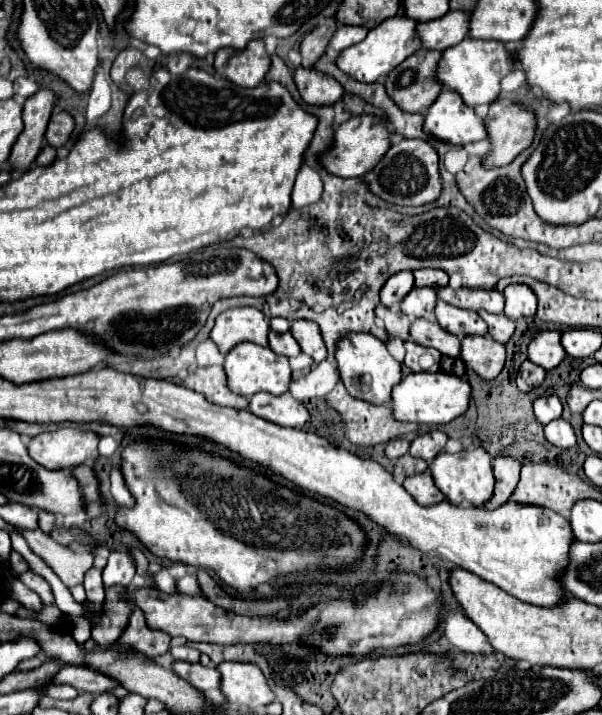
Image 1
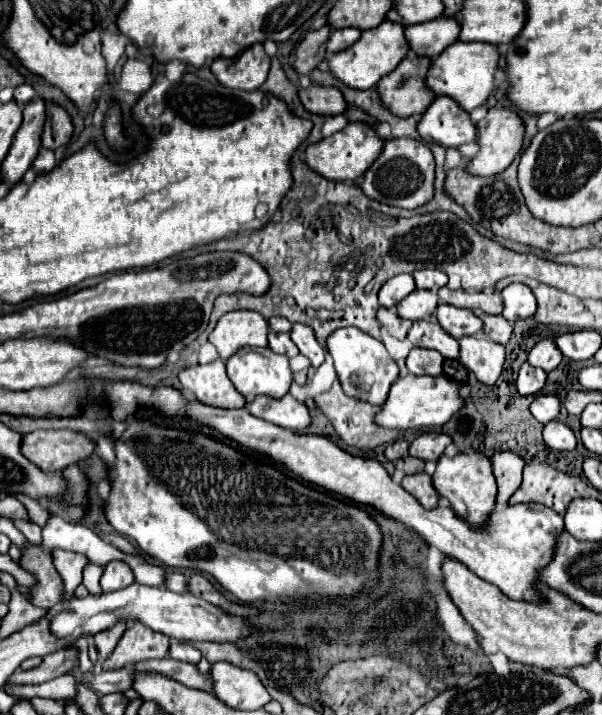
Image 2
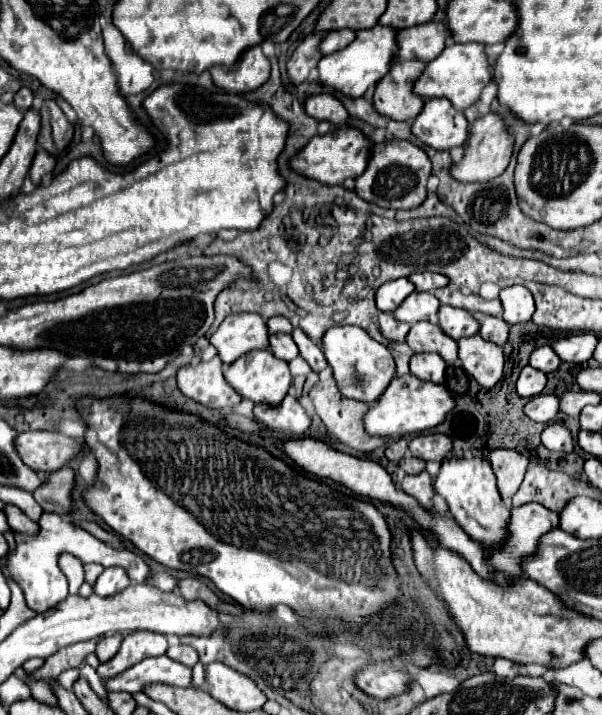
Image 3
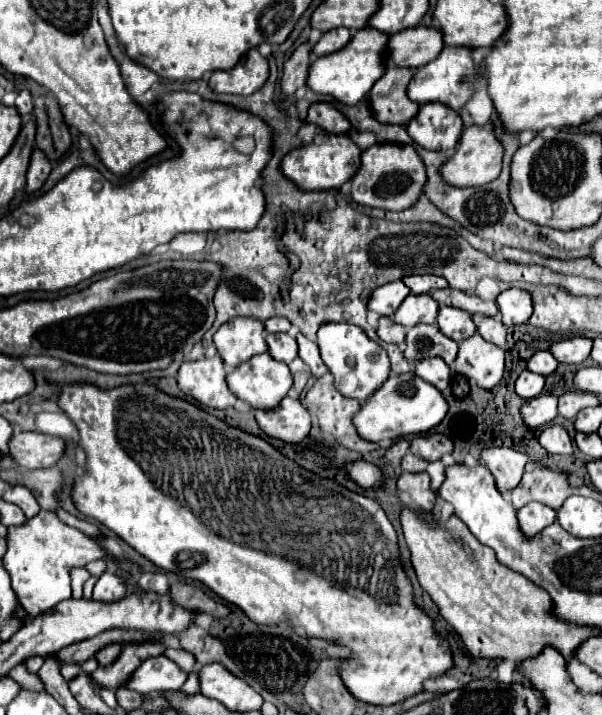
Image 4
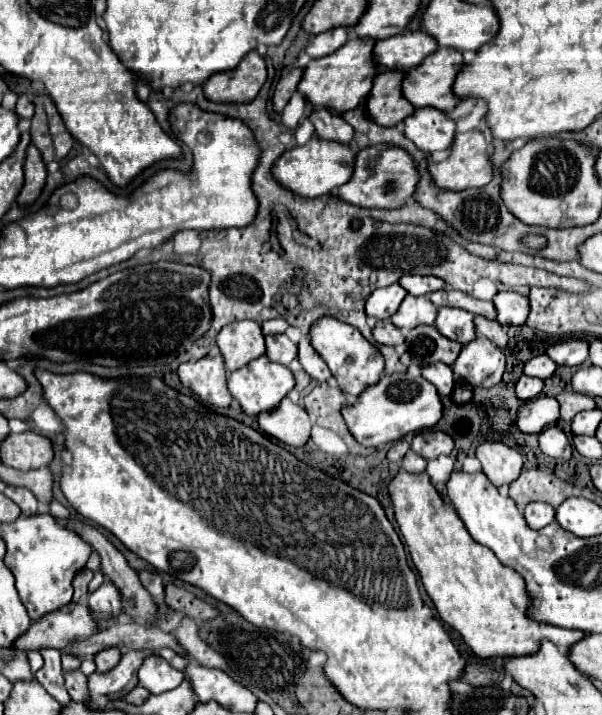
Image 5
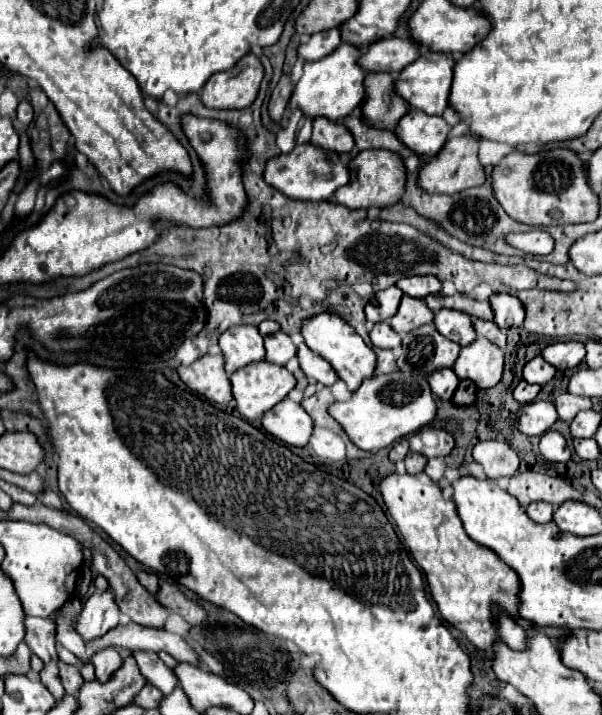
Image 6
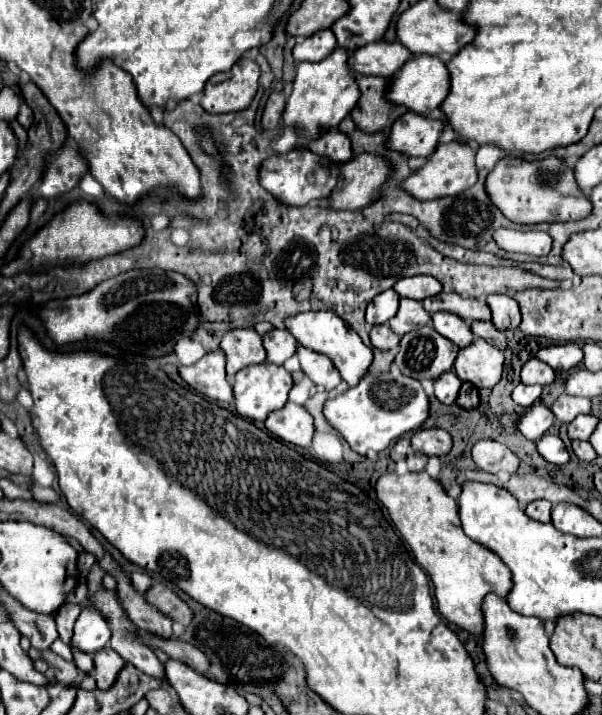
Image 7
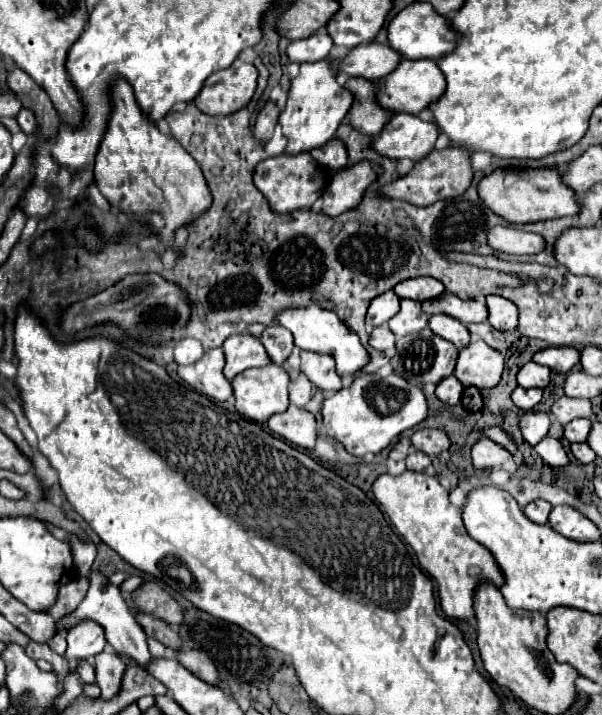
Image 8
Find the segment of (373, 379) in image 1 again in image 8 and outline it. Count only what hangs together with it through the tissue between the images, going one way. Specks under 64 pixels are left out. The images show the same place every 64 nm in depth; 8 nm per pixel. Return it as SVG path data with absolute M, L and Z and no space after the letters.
M308 306L306 310L286 310L280 314L278 322L292 332L294 344L298 348L332 356L340 376L354 376L370 362L370 354L362 346L360 338L354 334L354 330L348 330L348 326L344 326L344 322L340 322L332 310L324 310L320 306Z

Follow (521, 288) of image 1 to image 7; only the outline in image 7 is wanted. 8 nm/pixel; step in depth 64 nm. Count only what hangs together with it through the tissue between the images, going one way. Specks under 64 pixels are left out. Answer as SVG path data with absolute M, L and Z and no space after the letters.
M490 294L488 306L492 310L492 322L498 330L508 330L508 328L520 326L522 314L520 314L520 306L514 298L510 298L506 294Z

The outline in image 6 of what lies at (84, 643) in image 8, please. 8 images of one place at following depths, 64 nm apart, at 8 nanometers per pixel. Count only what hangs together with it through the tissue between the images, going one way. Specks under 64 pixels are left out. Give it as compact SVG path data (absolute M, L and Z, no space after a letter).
M104 590L104 592L94 592L82 612L80 612L80 618L76 622L76 632L84 638L84 640L92 640L92 638L98 638L98 636L104 636L110 628L114 628L118 624L118 606L116 606L116 600L112 598L112 592L110 590Z

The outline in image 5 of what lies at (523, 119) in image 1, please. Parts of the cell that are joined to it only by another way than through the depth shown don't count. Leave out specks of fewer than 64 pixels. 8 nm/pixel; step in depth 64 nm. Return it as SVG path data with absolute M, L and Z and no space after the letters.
M480 130L458 134L450 156L444 162L430 164L430 174L434 182L446 190L466 190L488 184L494 176L494 164L484 134Z

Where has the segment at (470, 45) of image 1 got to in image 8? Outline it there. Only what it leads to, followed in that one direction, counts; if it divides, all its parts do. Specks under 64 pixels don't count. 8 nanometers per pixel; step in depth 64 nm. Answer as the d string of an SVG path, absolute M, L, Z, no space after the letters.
M402 60L392 74L378 80L376 98L378 104L386 110L420 114L432 102L436 102L444 94L444 90L446 90L446 78L438 68L436 60Z

